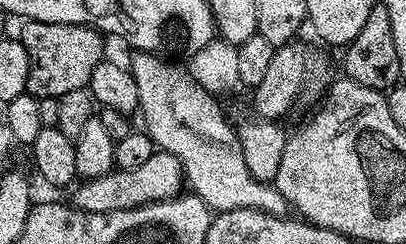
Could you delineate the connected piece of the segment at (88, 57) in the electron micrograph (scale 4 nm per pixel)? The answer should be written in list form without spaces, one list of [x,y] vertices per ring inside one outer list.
[[[27,21],[17,32],[19,42],[25,45],[29,55],[29,81],[26,94],[36,99],[58,97],[73,89],[84,89],[90,84],[93,69],[104,62],[104,36],[93,27],[68,23],[42,23]]]

